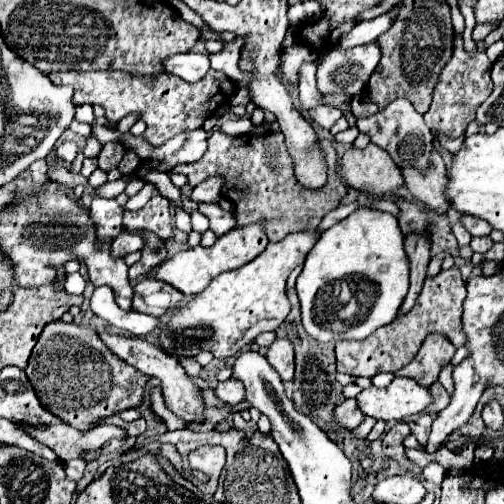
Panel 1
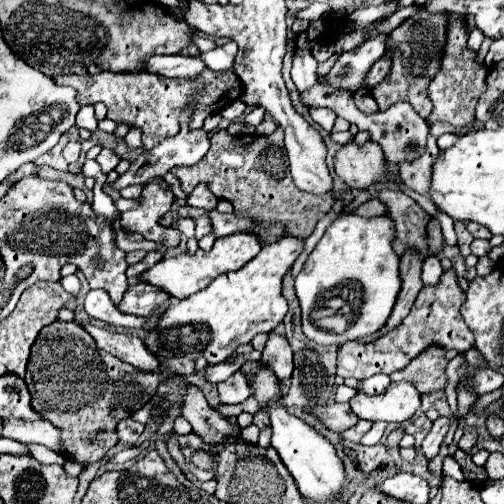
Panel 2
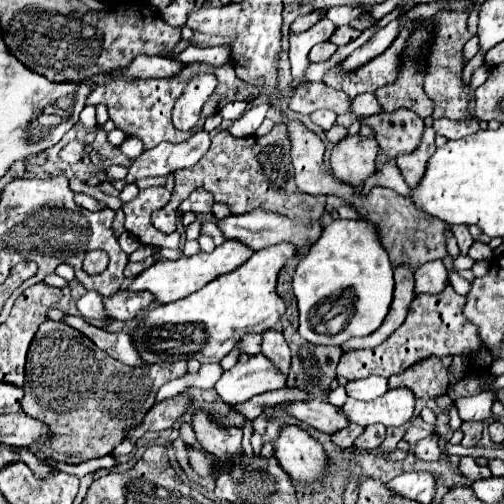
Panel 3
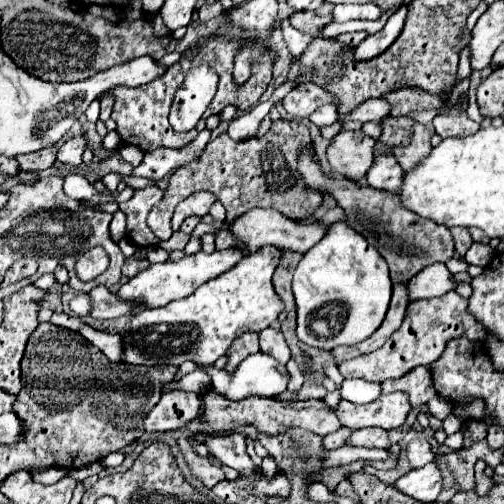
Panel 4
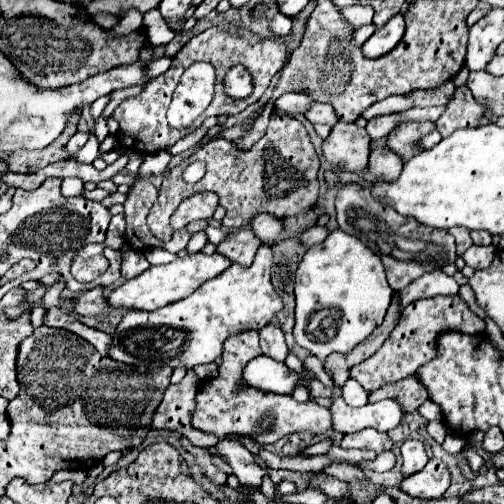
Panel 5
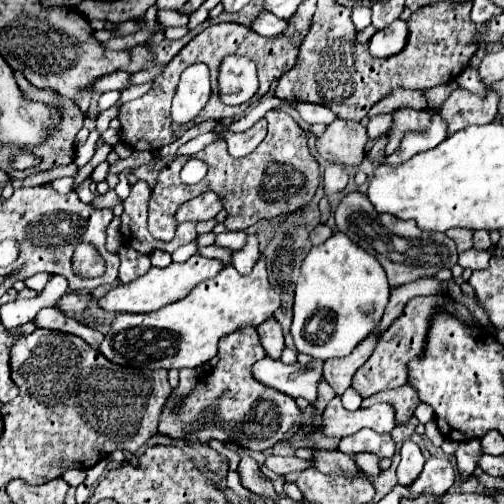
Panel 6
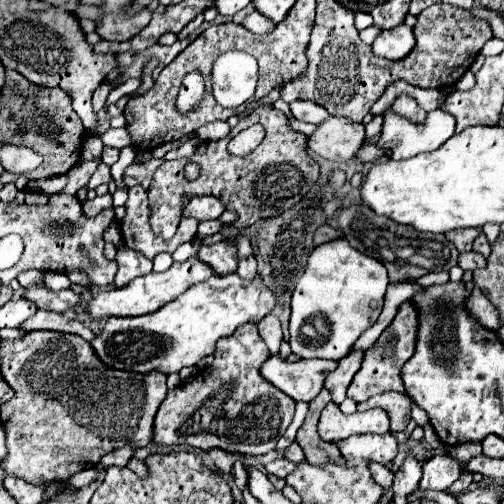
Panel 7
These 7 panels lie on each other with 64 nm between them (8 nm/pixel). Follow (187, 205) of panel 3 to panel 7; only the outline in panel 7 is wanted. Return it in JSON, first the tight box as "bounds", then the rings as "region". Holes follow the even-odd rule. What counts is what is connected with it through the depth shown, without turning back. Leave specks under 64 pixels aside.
{"bounds":[184,196,224,220],"region":[[[196,196],[190,200],[184,212],[188,212],[188,216],[196,220],[214,220],[214,218],[220,218],[220,214],[224,212],[224,206],[214,196]]]}

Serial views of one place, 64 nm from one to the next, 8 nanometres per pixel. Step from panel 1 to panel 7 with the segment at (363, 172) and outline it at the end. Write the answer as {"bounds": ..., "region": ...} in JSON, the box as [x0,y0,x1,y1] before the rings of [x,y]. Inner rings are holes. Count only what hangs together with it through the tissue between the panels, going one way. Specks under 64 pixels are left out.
{"bounds":[308,116,364,160],"region":[[[328,116],[328,120],[318,124],[316,132],[308,136],[308,148],[328,160],[352,160],[364,140],[364,124]]]}

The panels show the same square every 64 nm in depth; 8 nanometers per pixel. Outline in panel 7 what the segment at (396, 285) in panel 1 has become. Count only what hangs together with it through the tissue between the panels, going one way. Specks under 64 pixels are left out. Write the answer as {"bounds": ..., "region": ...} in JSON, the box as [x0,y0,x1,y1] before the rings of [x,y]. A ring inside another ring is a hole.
{"bounds":[290,240,388,358],"region":[[[348,240],[320,244],[310,254],[306,272],[292,292],[290,350],[300,358],[344,358],[358,336],[376,322],[386,286],[388,272],[384,264],[354,250]]]}

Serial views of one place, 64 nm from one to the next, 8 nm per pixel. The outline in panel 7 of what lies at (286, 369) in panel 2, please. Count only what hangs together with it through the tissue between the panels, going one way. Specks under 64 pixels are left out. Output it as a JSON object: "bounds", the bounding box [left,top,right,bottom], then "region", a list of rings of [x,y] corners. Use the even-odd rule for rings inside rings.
{"bounds":[258,314,282,354],"region":[[[274,314],[264,316],[258,322],[258,330],[262,340],[266,342],[266,346],[270,348],[272,354],[276,354],[280,350],[280,342],[282,342],[282,328],[280,328],[280,320]]]}

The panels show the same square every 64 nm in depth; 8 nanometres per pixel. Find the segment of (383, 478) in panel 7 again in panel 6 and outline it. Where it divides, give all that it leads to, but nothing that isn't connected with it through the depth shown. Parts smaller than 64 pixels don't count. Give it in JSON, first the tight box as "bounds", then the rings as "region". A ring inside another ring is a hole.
{"bounds":[354,454,382,478],"region":[[[358,454],[356,458],[354,458],[354,462],[358,464],[358,468],[362,470],[362,472],[366,472],[368,476],[372,476],[372,478],[378,478],[380,474],[382,474],[382,468],[380,468],[380,460],[376,458],[376,456],[372,456],[372,454]]]}

